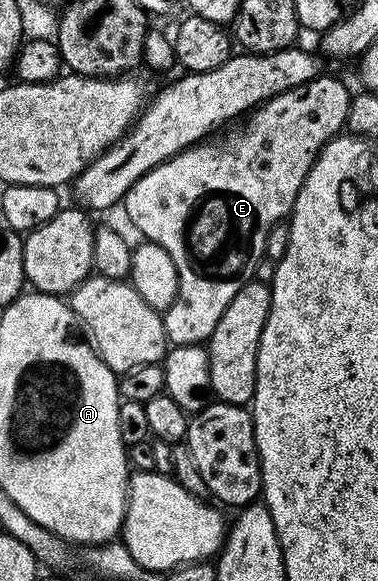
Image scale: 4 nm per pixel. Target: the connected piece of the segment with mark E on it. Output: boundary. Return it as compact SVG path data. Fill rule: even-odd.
M321 75L305 83L304 86L294 87L293 90L288 90L284 94L278 94L277 97L270 98L259 107L252 109L250 116L247 118L249 121L241 129L226 134L224 142L209 140L207 143L195 144L189 149L181 150L180 153L174 155L168 161L164 161L161 165L146 171L125 194L122 208L124 208L125 215L128 216L129 223L141 233L141 238L144 241L153 241L158 247L162 247L162 251L166 251L166 255L170 255L170 259L174 259L174 267L178 271L176 302L168 309L163 310L162 313L164 334L168 336L169 346L204 345L207 342L208 337L214 331L214 327L218 327L218 319L222 315L222 311L226 311L226 307L230 307L230 299L234 299L234 295L238 295L238 291L242 291L242 287L247 281L253 280L259 261L265 258L266 235L270 235L270 231L275 225L281 224L291 214L294 203L298 199L298 191L302 191L302 183L306 179L310 167L314 167L314 163L320 158L322 150L333 139L345 132L353 94L348 93L347 87L338 78L328 76Z

